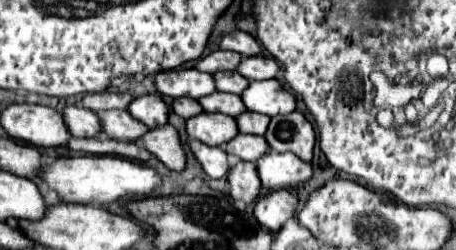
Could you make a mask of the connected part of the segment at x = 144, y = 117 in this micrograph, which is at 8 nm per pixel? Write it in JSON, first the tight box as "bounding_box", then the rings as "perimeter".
{"bounding_box":[129,94,169,128],"perimeter":[[[147,94],[147,96],[139,96],[133,100],[133,104],[129,104],[129,114],[133,118],[137,118],[139,122],[143,122],[149,128],[163,126],[169,120],[169,106],[161,100],[161,96],[155,94]]]}

